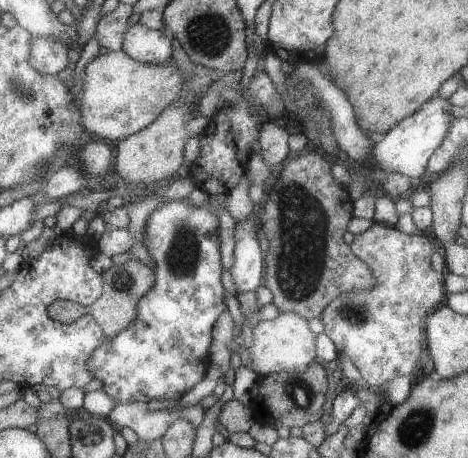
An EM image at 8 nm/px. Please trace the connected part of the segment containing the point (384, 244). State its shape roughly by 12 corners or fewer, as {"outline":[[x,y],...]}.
{"outline":[[375,222],[351,248],[375,288],[324,333],[375,391],[415,374],[449,296],[439,245]]}

